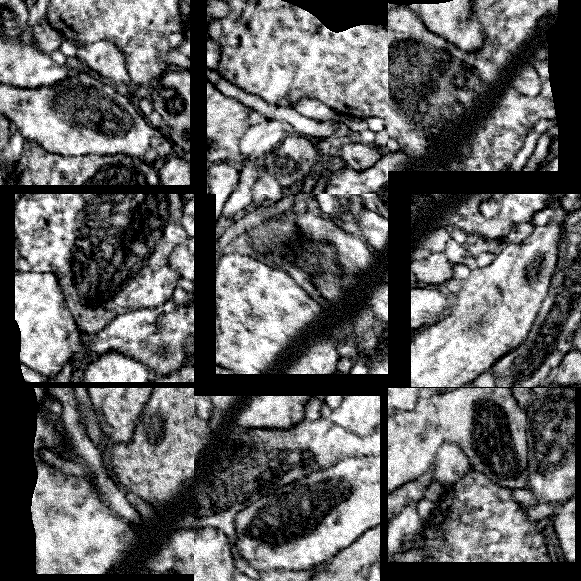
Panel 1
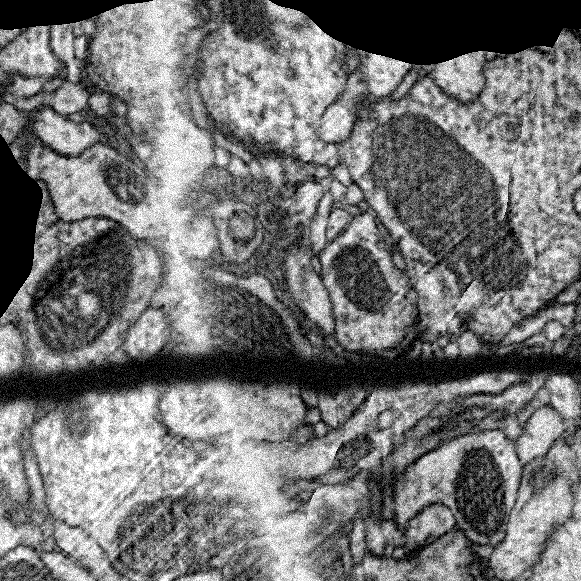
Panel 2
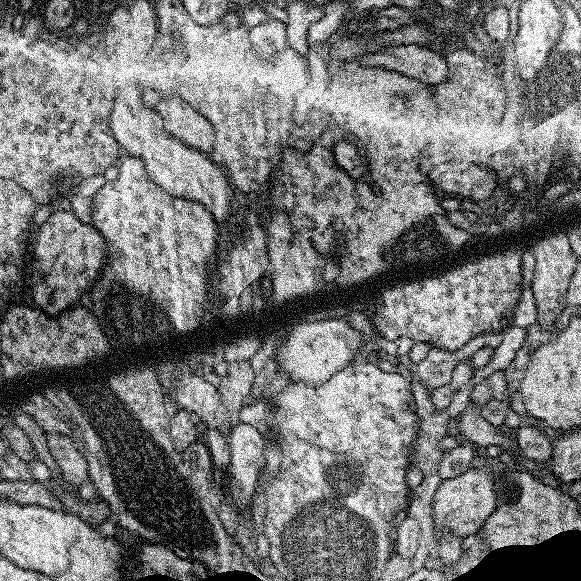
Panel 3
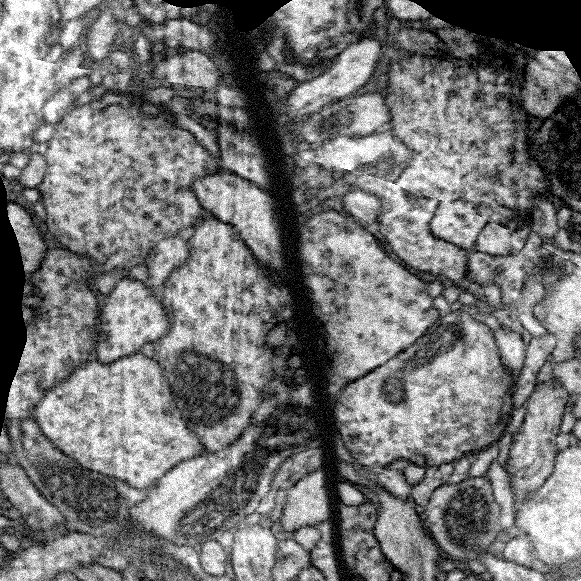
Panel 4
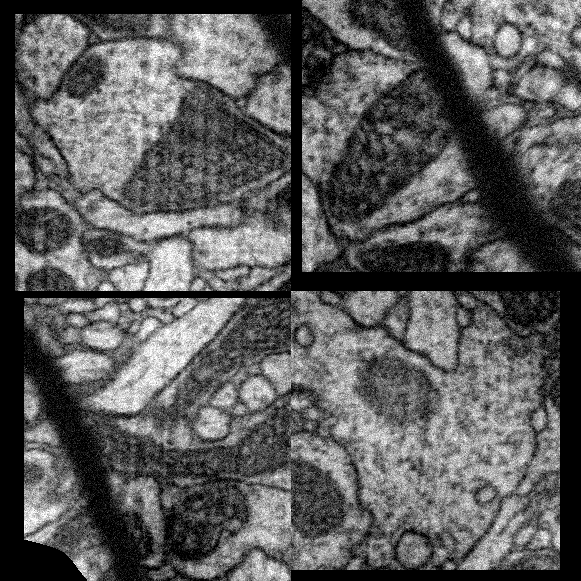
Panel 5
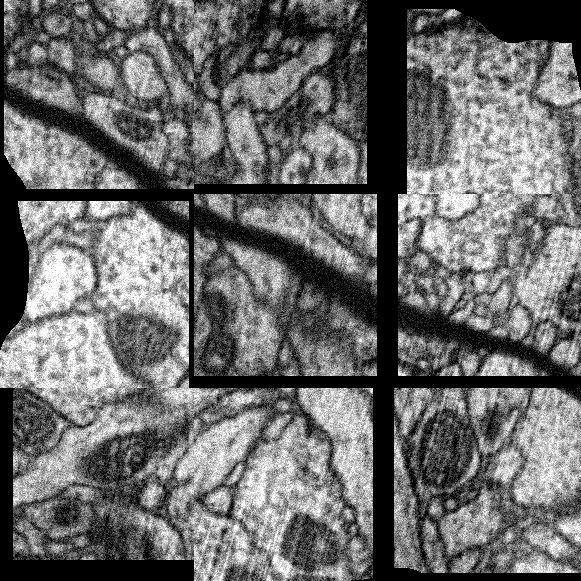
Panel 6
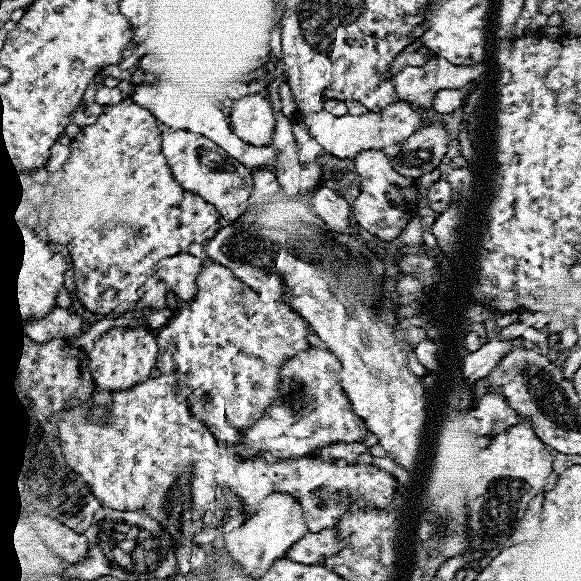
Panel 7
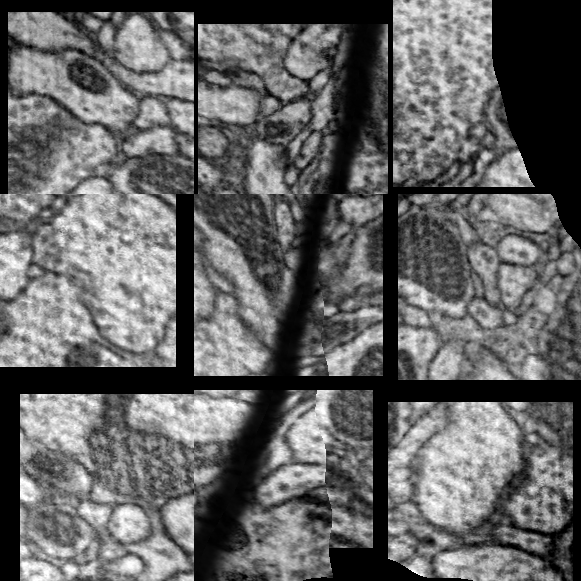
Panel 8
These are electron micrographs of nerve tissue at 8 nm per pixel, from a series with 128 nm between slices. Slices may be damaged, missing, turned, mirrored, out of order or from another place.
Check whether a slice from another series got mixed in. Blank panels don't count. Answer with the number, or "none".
none

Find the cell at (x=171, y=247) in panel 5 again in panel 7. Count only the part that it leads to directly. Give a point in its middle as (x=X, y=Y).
(x=255, y=544)

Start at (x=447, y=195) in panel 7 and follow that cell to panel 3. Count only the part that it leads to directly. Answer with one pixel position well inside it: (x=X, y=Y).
(x=347, y=156)

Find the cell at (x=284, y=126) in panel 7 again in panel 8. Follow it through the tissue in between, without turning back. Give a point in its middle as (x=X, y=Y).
(x=187, y=115)

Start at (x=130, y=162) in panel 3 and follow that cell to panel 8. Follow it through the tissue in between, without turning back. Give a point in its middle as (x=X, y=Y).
(x=123, y=242)

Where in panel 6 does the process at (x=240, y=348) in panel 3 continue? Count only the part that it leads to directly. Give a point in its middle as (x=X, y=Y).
(x=229, y=405)

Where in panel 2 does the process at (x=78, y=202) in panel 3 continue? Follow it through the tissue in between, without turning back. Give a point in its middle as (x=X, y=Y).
(x=145, y=340)

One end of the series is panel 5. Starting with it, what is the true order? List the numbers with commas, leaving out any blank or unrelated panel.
5, 1, 2, 8, 7, 6, 4, 3

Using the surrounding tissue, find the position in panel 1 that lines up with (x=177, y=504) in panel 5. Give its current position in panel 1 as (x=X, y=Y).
(x=534, y=423)

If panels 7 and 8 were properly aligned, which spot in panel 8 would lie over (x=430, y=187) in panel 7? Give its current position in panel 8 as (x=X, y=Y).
(x=302, y=147)

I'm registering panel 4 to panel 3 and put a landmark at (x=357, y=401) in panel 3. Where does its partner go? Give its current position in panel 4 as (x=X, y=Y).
(x=348, y=525)

